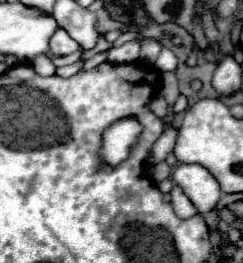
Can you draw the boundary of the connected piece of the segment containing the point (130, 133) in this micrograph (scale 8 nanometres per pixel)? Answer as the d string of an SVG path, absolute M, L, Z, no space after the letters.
M122 119L110 125L104 133L104 145L100 149L100 155L108 165L122 163L130 149L134 147L134 141L138 141L142 133L142 125L136 119Z

